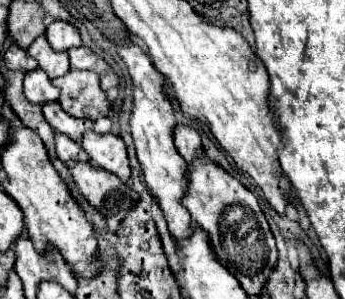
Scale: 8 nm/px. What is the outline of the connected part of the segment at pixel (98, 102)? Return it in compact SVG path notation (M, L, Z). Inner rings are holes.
M69 70L65 76L55 78L53 84L59 88L59 104L69 116L93 122L107 116L111 104L107 102L95 72Z

